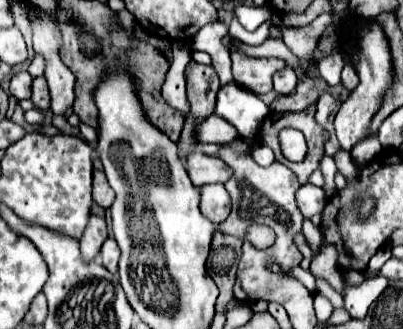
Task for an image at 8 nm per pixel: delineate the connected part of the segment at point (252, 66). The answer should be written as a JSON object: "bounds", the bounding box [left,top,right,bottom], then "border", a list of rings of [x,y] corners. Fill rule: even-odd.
{"bounds":[231,52,285,94],"border":[[[231,52],[233,60],[233,80],[249,92],[265,94],[271,90],[271,76],[285,66],[277,58],[251,58],[241,52]]]}

